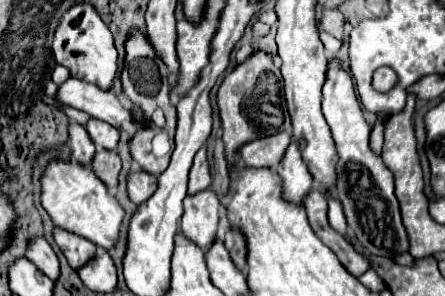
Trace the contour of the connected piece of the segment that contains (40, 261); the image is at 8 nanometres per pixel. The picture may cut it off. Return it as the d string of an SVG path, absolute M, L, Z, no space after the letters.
M36 236L28 240L26 246L26 256L50 278L56 280L60 274L60 266L58 266L58 258L54 254L54 250L50 248L50 244L44 240L44 236Z

